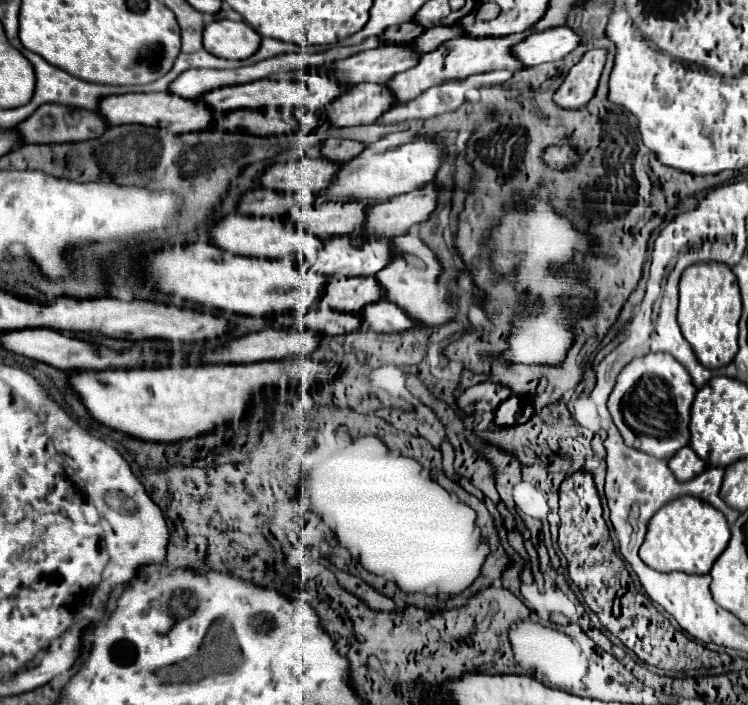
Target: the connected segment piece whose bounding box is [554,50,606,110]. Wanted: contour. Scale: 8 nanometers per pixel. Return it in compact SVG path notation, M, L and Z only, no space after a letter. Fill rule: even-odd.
M604 50L586 52L584 58L570 68L568 76L556 90L556 96L554 96L556 104L560 104L560 108L564 110L576 110L588 104L588 100L596 92L598 78L604 68L604 60L606 60Z

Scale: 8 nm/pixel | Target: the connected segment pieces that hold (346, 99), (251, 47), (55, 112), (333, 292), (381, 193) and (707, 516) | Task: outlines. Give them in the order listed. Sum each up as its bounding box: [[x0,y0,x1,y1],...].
[[322,84,394,126],[204,20,262,60],[16,104,106,144],[322,278,382,312],[322,132,440,204],[640,496,730,574]]

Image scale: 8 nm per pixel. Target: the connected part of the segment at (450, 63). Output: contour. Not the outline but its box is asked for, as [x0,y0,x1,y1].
[388,32,528,104]

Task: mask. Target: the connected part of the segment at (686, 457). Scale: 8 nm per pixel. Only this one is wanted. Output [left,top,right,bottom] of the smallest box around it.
[668,446,706,480]

